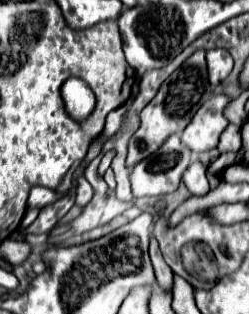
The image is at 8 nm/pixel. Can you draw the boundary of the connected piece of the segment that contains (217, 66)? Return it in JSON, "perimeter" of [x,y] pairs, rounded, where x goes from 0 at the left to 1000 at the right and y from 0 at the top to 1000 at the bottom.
{"perimeter":[[[847,156],[831,162],[831,220],[839,220],[839,264],[863,277],[880,271],[936,220],[936,188],[912,156]]]}

